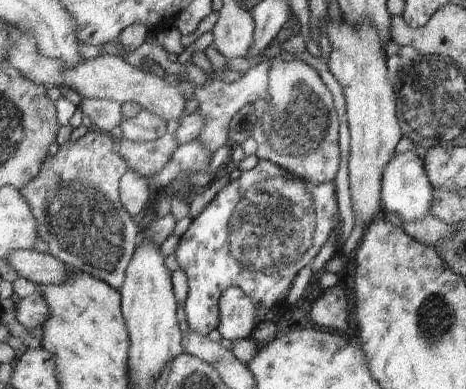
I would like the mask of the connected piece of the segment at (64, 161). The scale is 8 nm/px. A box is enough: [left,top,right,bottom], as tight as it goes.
[20,128,139,290]

